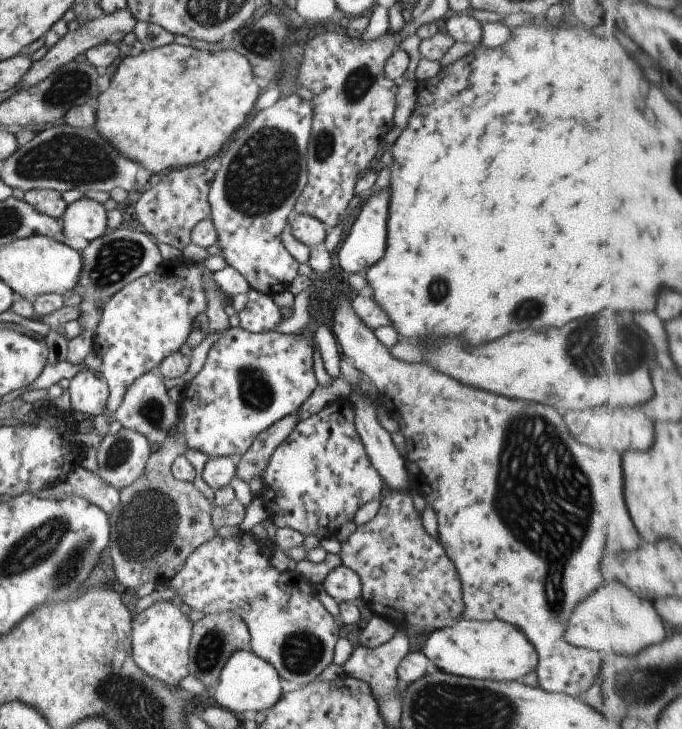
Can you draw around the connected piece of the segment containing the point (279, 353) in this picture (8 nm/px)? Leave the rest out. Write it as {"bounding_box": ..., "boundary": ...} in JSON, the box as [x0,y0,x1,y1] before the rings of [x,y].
{"bounding_box":[178,327,318,458],"boundary":[[[230,327],[222,335],[222,337],[215,342],[208,351],[206,361],[201,371],[181,390],[181,398],[178,401],[180,412],[180,428],[185,436],[186,444],[189,448],[200,450],[209,458],[216,457],[230,457],[232,454],[242,456],[249,448],[254,438],[258,436],[263,430],[269,429],[275,422],[289,414],[296,413],[299,408],[306,402],[307,398],[313,393],[313,390],[318,387],[318,382],[314,375],[314,347],[308,338],[300,334],[284,334],[272,331],[264,332],[250,332],[242,327]]]}

